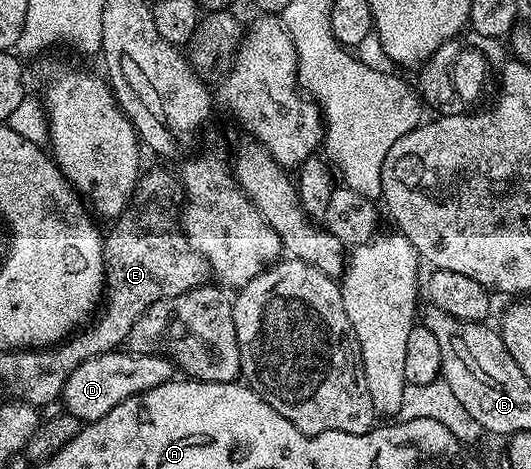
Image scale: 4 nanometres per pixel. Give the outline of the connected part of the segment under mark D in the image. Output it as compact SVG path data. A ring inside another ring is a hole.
M129 349L109 351L100 357L92 357L92 361L84 361L68 377L60 396L60 403L65 414L76 417L83 424L95 423L104 417L120 401L128 401L133 395L144 393L148 389L156 389L156 385L164 385L175 378L176 368L170 360L159 355L141 355Z

